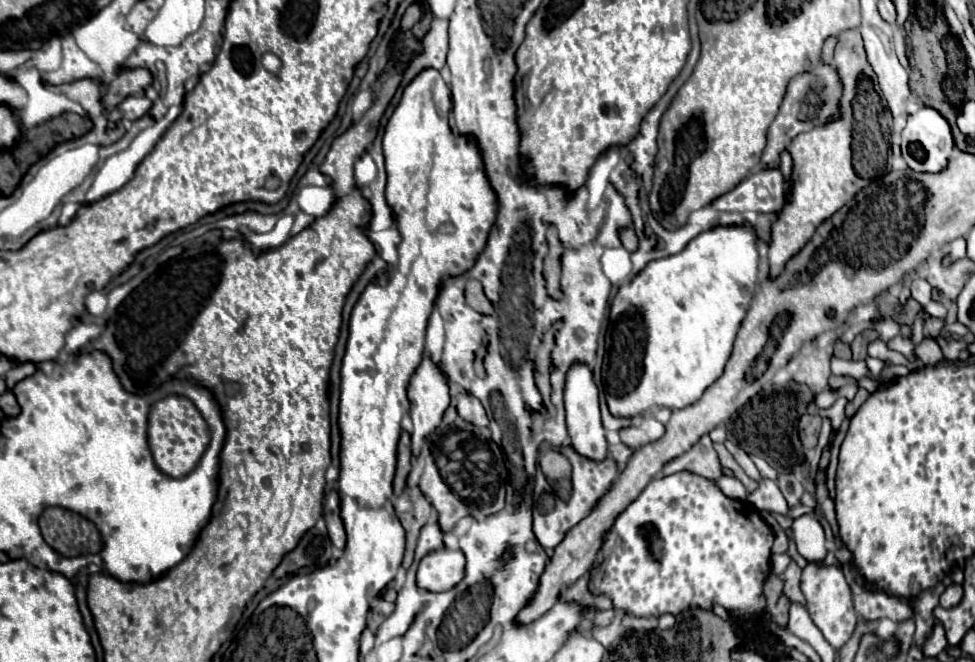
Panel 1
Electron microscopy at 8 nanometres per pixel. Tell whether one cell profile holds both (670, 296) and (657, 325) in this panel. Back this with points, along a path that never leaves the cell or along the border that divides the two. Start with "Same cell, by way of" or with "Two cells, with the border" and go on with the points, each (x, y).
Same cell, by way of (667, 311)

